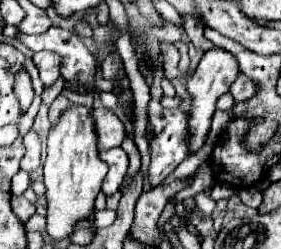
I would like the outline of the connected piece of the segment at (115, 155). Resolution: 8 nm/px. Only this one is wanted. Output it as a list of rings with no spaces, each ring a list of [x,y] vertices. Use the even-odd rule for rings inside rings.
[[[121,148],[101,152],[101,160],[107,162],[107,166],[109,166],[109,172],[107,172],[105,180],[103,180],[103,194],[111,196],[111,194],[115,194],[119,190],[125,174],[127,174],[129,160],[127,160],[127,154]]]

